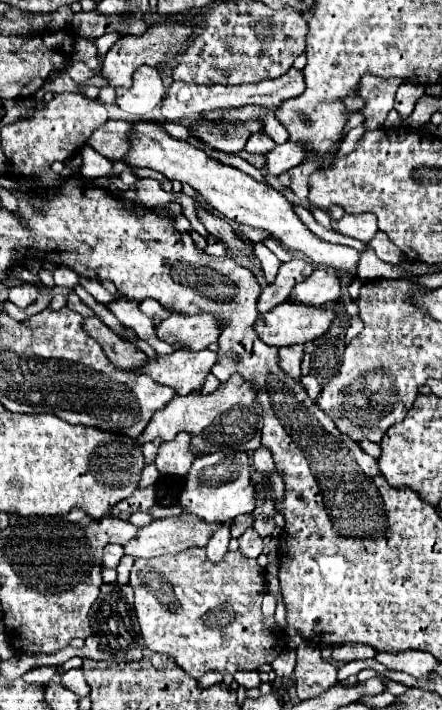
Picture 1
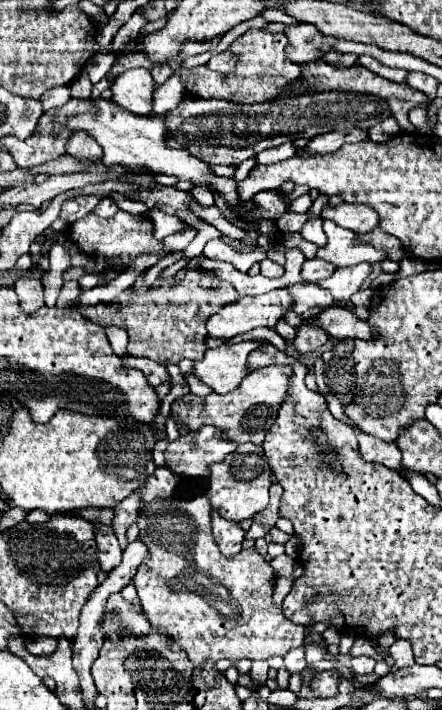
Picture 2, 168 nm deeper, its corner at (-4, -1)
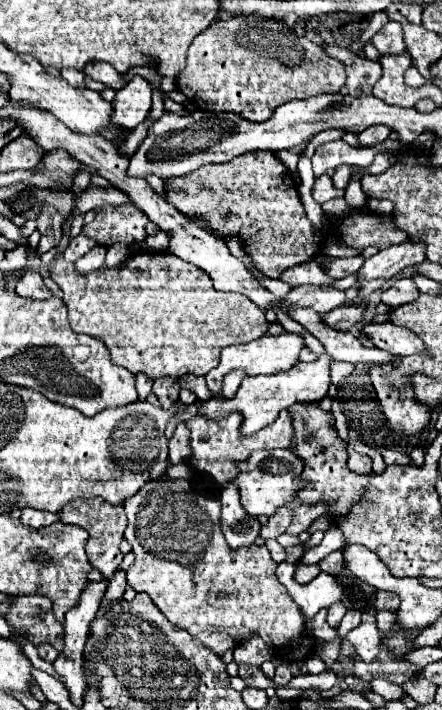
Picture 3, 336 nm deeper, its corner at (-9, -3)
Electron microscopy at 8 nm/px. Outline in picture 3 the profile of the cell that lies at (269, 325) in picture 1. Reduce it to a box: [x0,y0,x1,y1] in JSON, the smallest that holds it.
[361,322,423,356]

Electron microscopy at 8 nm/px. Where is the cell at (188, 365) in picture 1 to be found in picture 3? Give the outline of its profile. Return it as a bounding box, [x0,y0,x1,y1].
[207,332,305,396]

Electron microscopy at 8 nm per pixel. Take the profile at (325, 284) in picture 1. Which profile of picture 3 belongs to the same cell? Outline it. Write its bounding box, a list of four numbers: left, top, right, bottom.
[355,240,425,288]

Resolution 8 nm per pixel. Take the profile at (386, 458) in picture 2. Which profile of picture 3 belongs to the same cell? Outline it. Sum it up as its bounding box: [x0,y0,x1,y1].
[347,452,373,474]

